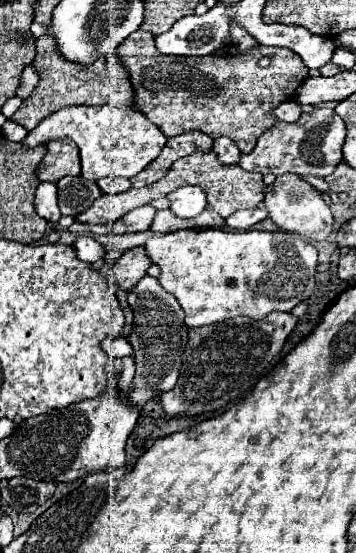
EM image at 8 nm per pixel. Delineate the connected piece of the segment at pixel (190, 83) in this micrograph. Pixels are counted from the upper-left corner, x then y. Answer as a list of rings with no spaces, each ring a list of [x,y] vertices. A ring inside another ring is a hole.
[[[135,30],[123,42],[123,46],[119,46],[113,54],[123,60],[123,66],[131,76],[131,82],[135,88],[135,108],[143,112],[153,124],[157,124],[167,138],[189,130],[199,130],[209,134],[211,138],[217,138],[217,136],[231,138],[241,152],[251,152],[255,148],[257,138],[277,124],[273,110],[281,102],[295,98],[297,88],[309,78],[309,68],[303,66],[301,58],[287,48],[257,46],[235,56],[233,54],[211,54],[203,58],[165,56],[155,50],[155,34],[149,34],[145,30]],[[265,54],[271,54],[273,62],[267,68],[261,68],[257,62]]]

